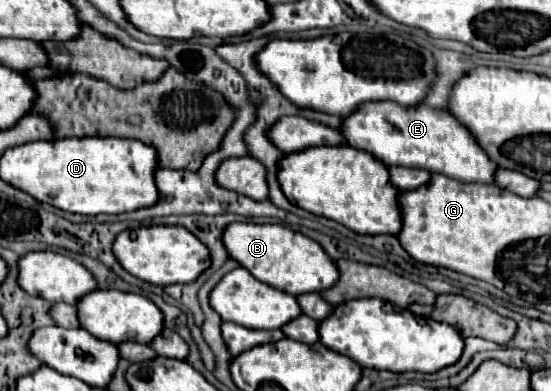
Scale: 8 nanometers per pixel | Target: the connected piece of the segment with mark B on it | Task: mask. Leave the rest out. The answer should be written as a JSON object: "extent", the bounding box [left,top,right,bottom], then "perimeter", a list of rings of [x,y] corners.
{"extent":[222,222,338,296],"perimeter":[[[234,222],[224,230],[222,240],[234,260],[250,270],[258,280],[278,290],[298,296],[306,292],[322,292],[338,280],[338,268],[334,268],[334,260],[326,254],[326,250],[316,240],[290,228],[278,224]]]}

